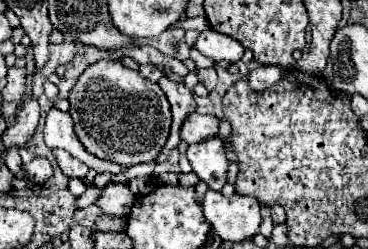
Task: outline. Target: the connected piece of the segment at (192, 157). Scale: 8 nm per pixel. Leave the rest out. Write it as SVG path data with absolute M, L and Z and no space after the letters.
M213 137L213 141L203 141L197 145L189 145L187 159L193 167L193 173L199 177L199 181L207 183L209 189L221 191L225 185L225 173L227 173L227 155L223 151L223 139Z

